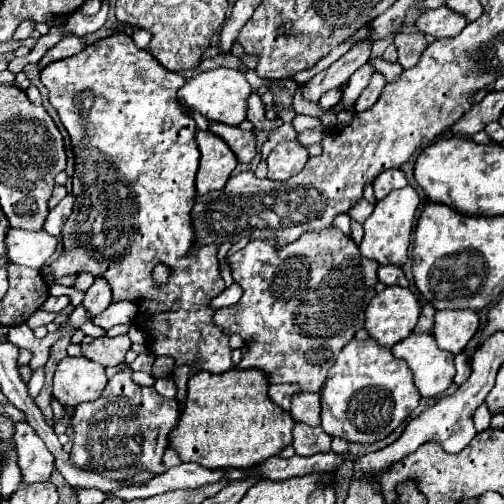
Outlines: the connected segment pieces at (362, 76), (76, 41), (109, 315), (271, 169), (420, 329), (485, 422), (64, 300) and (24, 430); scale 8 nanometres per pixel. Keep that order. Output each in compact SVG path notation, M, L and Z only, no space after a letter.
M366 63L364 67L360 67L350 79L348 79L348 85L346 85L346 89L344 89L344 95L342 95L342 101L340 101L340 105L344 105L344 109L346 111L350 111L352 107L354 107L354 103L356 103L356 99L360 97L360 93L364 91L364 87L368 85L368 81L370 81L370 75L374 73L374 69L372 69L372 65L370 63Z
M64 35L40 61L40 69L44 69L48 63L54 63L54 61L60 61L60 59L66 59L66 57L72 57L76 53L80 53L82 49L86 47L84 39L78 37L78 35Z
M120 301L120 303L112 303L106 311L102 311L100 315L94 317L94 325L102 327L102 329L110 329L114 325L120 325L120 323L134 323L134 317L136 317L136 309L134 303L130 301Z
M284 141L280 143L266 159L268 163L268 179L272 181L288 181L290 177L298 175L306 161L308 161L308 149L300 145L298 141Z
M426 303L426 305L422 307L420 319L418 319L418 325L414 327L414 331L416 331L416 333L430 333L432 327L434 327L434 313L436 313L436 309L434 309L430 303Z
M485 402L474 413L474 425L477 432L482 432L490 427L492 415L488 411Z
M50 295L50 297L44 301L44 305L42 305L40 309L44 309L44 311L52 311L52 313L58 313L58 311L62 311L68 303L70 303L68 297L52 297L52 295Z
M16 423L14 441L22 483L32 485L48 481L54 471L54 457L46 449L44 441L36 435L36 431L28 423Z

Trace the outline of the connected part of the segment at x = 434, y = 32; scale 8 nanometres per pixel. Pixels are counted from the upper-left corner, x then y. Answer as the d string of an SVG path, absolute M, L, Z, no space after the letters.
M442 5L420 15L416 19L416 27L424 35L432 35L434 39L450 39L452 35L458 35L466 27L466 19Z

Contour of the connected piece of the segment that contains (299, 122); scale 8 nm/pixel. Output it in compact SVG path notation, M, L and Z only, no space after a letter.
M297 114L292 120L292 126L297 133L301 133L306 129L313 129L320 126L321 120L319 118Z

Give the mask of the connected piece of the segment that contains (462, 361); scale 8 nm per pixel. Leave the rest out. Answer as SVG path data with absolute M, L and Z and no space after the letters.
M458 353L456 355L456 377L454 377L454 383L462 385L470 377L470 373L472 373L470 359L464 353Z

